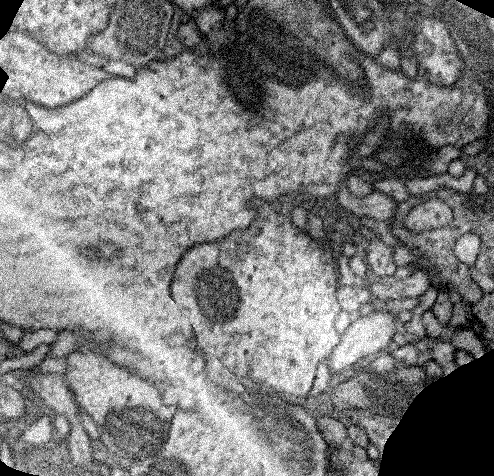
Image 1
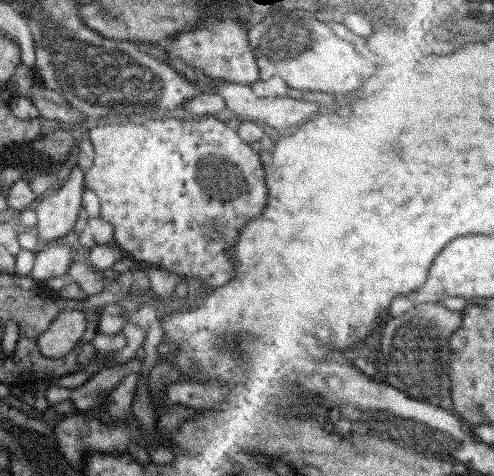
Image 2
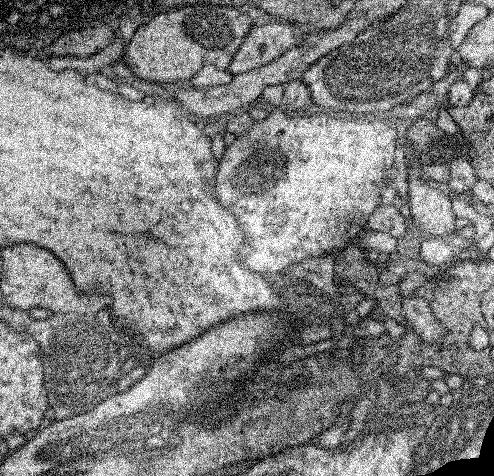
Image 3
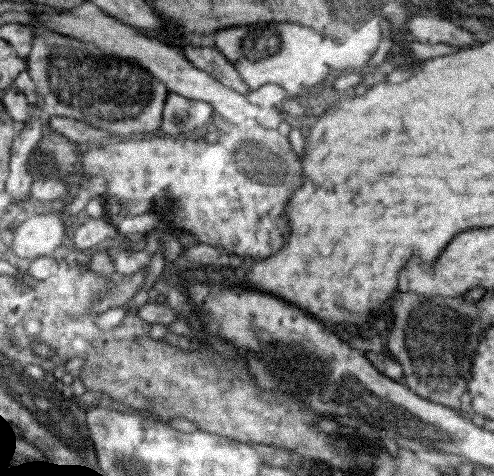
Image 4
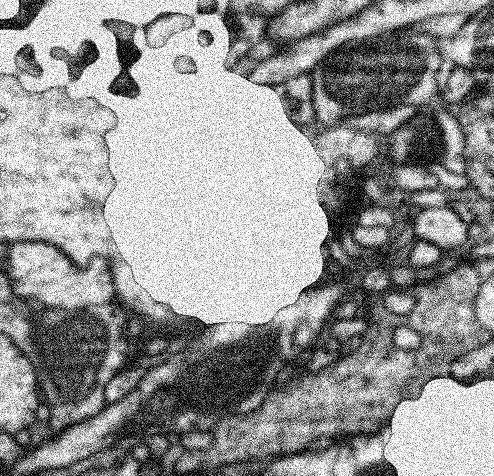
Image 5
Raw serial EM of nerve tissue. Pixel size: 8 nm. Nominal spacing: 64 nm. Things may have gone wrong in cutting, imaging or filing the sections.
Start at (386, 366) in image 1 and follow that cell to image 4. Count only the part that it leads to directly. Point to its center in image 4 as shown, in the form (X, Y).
(52, 189)

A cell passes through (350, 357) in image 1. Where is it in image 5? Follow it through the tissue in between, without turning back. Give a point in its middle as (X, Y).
(441, 227)

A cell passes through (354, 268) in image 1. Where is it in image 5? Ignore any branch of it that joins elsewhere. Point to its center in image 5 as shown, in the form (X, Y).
(376, 238)

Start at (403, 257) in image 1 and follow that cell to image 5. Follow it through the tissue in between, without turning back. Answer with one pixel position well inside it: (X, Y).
(404, 277)

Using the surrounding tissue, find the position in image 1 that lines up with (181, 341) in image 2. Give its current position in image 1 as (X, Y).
(321, 158)

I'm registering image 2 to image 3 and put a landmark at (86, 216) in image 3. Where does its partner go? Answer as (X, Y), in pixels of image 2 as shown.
(412, 204)

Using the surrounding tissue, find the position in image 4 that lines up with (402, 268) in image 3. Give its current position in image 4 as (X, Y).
(109, 253)

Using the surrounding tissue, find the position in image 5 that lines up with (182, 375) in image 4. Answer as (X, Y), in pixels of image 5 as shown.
(329, 390)

